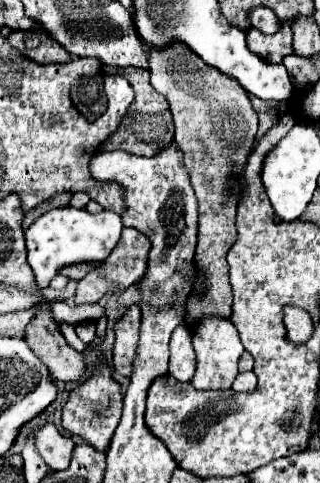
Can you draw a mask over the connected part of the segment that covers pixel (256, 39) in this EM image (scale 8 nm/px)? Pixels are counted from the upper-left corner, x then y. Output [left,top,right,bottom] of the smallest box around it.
[245,22,291,64]

